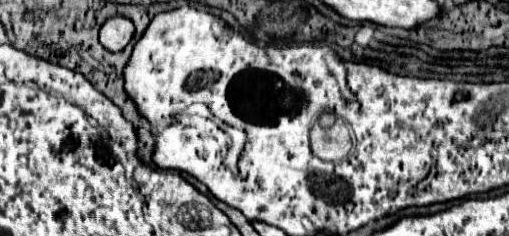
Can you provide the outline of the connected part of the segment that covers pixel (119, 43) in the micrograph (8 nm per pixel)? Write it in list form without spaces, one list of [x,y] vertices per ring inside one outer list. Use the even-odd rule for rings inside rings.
[[[110,18],[100,28],[100,44],[108,52],[122,52],[134,36],[134,24],[128,18]]]

